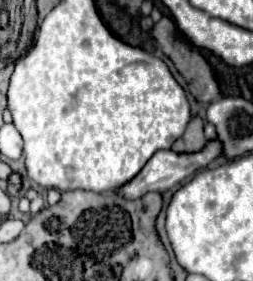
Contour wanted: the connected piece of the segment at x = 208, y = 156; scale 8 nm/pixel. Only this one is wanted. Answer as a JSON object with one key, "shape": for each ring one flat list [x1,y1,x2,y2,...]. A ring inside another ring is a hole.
{"shape":[[207,141,205,149,193,155,187,153,175,153,175,151,157,151,147,165,141,169,141,173,123,185,119,191,127,199,143,197,149,191,167,191,189,177,197,173,203,167,209,167,215,159,221,157,221,145,219,141]]}

